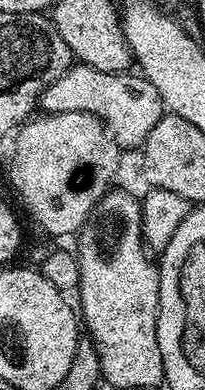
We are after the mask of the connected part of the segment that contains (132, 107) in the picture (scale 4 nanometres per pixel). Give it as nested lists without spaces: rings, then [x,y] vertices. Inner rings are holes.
[[[72,65],[53,85],[43,91],[38,106],[46,114],[53,113],[89,113],[96,115],[111,132],[120,148],[142,148],[143,143],[153,133],[153,125],[165,113],[165,108],[157,89],[142,74],[134,73],[101,73],[82,65]]]

